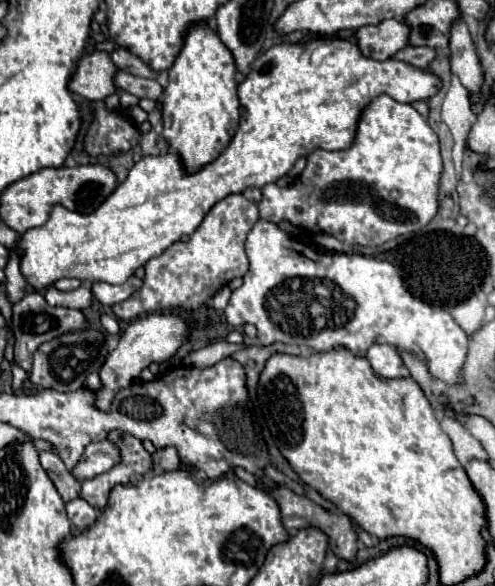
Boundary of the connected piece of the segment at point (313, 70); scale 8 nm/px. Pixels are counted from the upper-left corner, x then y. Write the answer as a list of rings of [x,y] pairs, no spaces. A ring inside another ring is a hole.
[[[320,37],[306,43],[280,43],[258,55],[250,73],[238,85],[240,97],[240,121],[228,147],[200,171],[188,173],[180,155],[168,151],[166,155],[142,157],[128,173],[128,177],[104,199],[104,203],[92,213],[76,213],[54,205],[48,221],[42,227],[28,229],[20,235],[16,247],[20,249],[20,271],[32,289],[42,291],[54,285],[62,277],[76,277],[82,281],[106,281],[124,283],[134,275],[138,267],[144,267],[152,257],[160,257],[174,241],[184,235],[192,235],[202,223],[204,215],[214,203],[232,193],[242,193],[248,187],[262,187],[274,183],[286,175],[298,157],[308,155],[314,149],[338,151],[350,147],[360,111],[378,95],[386,93],[400,103],[424,101],[440,89],[440,79],[424,69],[414,69],[408,63],[386,59],[374,61],[360,53],[358,45],[348,39]]]

